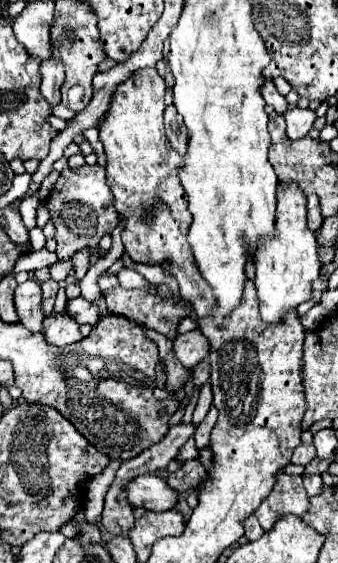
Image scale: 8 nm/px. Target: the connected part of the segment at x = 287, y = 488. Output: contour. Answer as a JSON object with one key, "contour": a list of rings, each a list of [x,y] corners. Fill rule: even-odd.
{"contour":[[[280,472],[276,474],[276,484],[272,492],[262,500],[254,516],[258,518],[264,530],[270,530],[276,518],[286,514],[302,518],[306,510],[308,510],[308,496],[302,486],[302,476],[290,476]]]}

